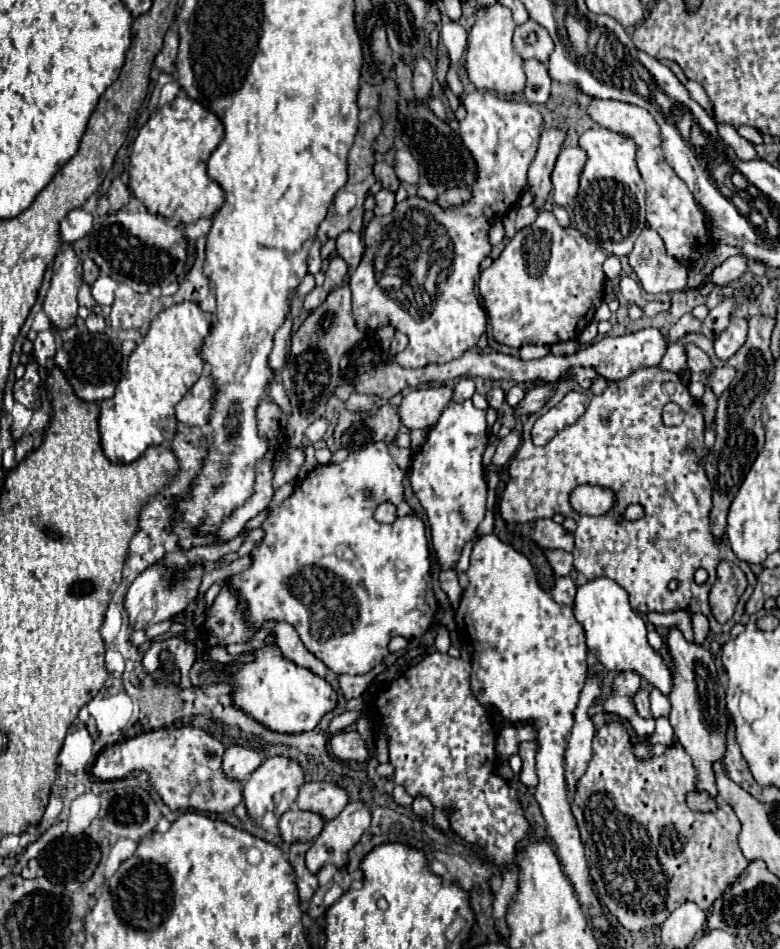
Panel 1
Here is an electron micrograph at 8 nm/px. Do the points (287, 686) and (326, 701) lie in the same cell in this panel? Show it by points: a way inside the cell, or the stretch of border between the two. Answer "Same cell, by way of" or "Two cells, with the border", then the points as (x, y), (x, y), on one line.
Same cell, by way of (307, 700)

